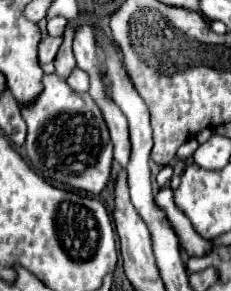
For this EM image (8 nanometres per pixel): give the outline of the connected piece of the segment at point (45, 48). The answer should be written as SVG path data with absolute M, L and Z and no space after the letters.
M52 36L42 38L38 44L38 62L40 64L52 62L56 56L56 50L60 48L60 42L62 42L62 38L52 38Z

